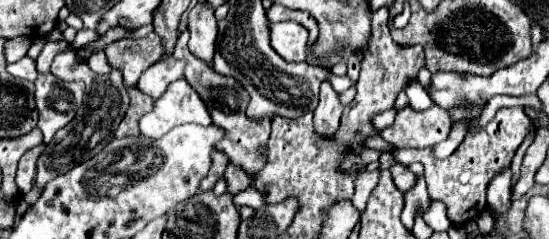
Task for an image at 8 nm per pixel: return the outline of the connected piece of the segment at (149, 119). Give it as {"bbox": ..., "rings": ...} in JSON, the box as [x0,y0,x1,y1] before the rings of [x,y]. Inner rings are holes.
{"bbox":[140,78,212,140],"rings":[[[180,78],[166,88],[162,98],[154,102],[152,112],[140,118],[140,132],[156,140],[170,128],[188,122],[200,126],[212,124],[204,102],[200,102],[200,96],[192,90],[192,86],[188,86],[188,82],[184,82],[184,78]]]}

